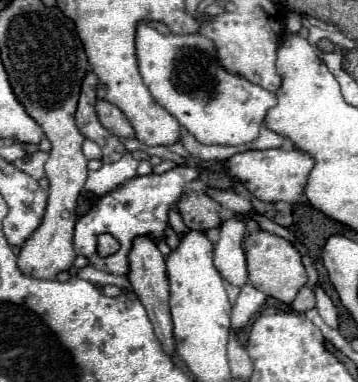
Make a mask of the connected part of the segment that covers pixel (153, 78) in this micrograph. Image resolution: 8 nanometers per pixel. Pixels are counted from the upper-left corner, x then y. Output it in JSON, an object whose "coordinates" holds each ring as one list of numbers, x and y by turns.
{"coordinates":[[139,22,135,44,137,44,139,72,151,96,155,98,159,106,163,106,171,116,175,116,183,128,187,128,193,136,197,136,201,144,237,146,237,144,253,142,259,136,263,118,267,110,277,104,277,98,273,92,249,82,247,78,227,72,217,60,217,50,213,40,205,38,199,32,197,34,159,34,155,28,147,26,145,22]]}

